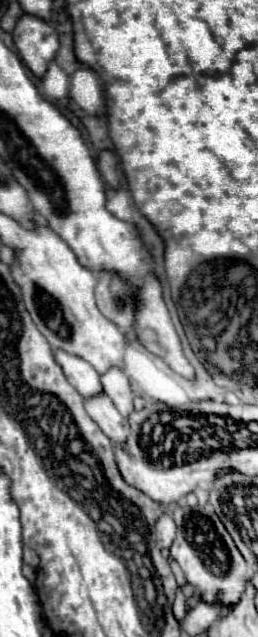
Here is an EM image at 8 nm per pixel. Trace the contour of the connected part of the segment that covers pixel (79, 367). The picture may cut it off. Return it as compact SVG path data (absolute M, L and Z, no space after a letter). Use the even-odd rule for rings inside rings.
M56 351L56 359L64 369L66 379L84 399L92 399L104 391L100 375L94 371L94 367L90 367L90 363L78 359L76 355L66 355L66 351Z

